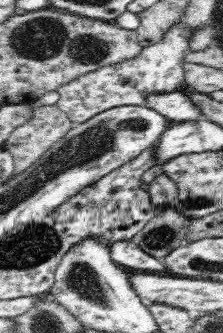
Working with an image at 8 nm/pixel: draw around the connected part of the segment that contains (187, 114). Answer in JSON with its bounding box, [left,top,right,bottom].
[145,91,203,123]

